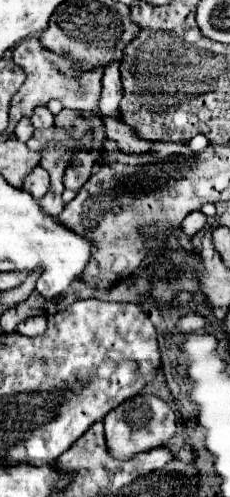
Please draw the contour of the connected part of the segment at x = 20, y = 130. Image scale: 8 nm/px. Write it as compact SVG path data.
M22 117L22 121L16 125L16 137L22 141L22 143L26 143L30 137L32 137L32 131L34 131L34 127L32 127L32 123L30 123L30 117Z

